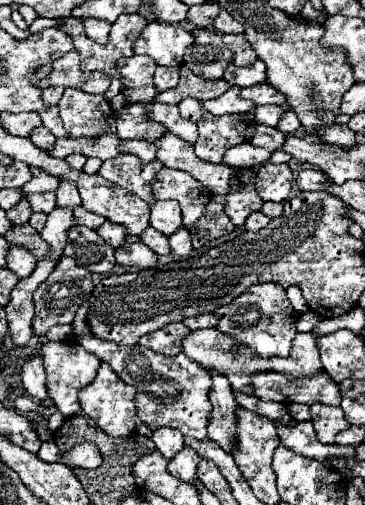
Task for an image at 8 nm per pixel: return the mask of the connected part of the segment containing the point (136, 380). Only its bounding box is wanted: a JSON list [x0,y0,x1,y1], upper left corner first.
[72,302,212,440]

